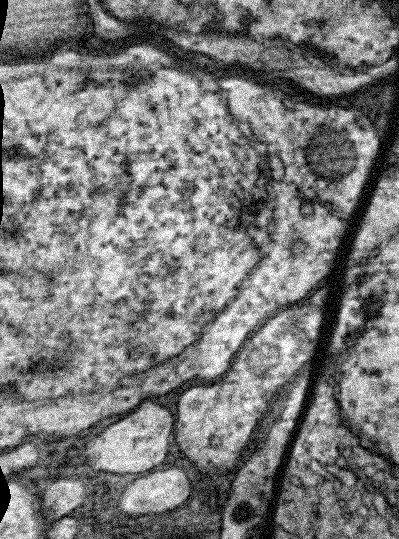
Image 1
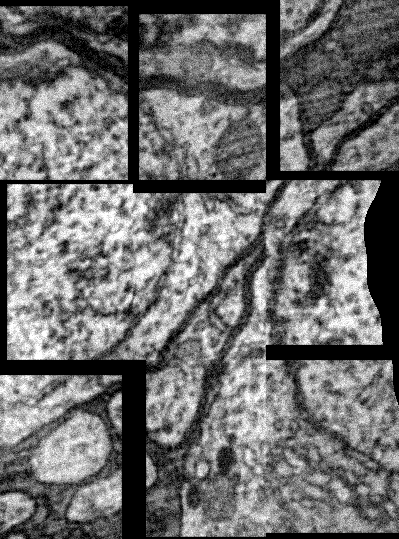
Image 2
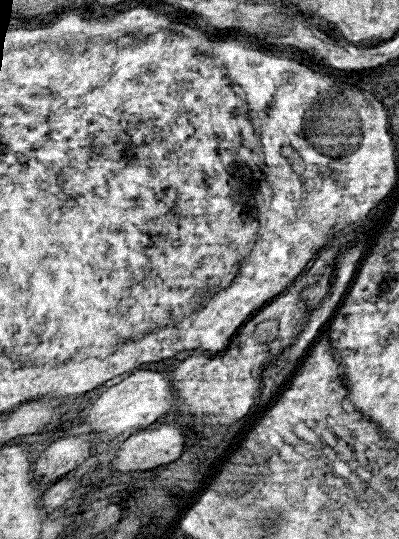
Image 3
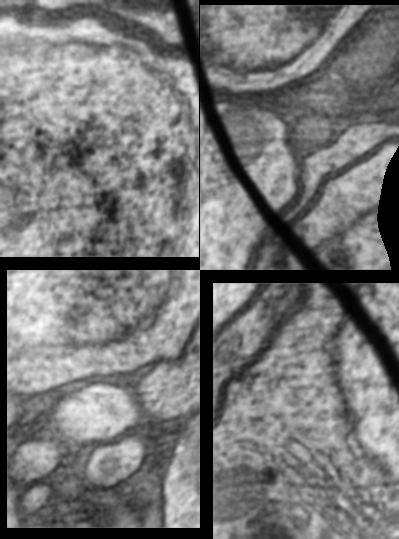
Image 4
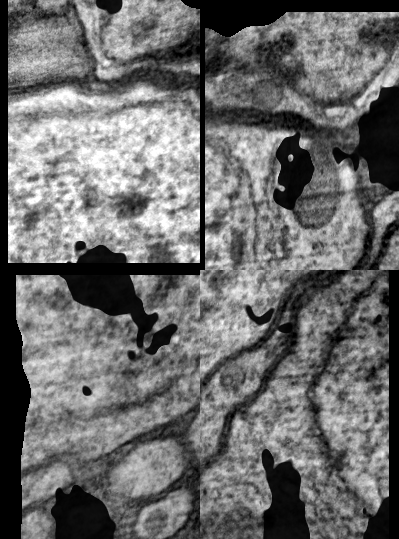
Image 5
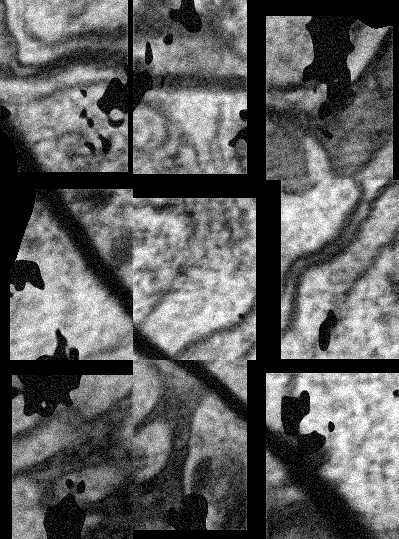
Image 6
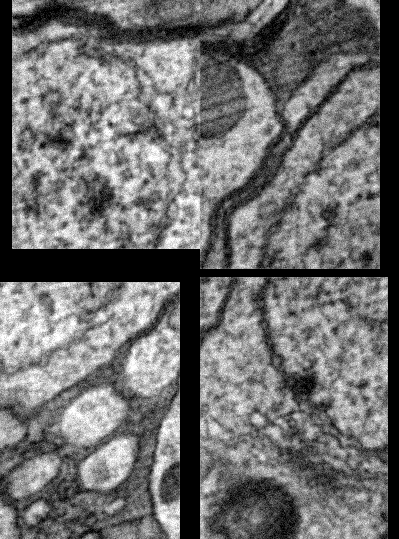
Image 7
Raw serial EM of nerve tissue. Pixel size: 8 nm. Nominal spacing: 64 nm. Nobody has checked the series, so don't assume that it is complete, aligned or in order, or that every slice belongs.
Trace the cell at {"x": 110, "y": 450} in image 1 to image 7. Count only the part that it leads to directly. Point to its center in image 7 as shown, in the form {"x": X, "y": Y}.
{"x": 88, "y": 419}

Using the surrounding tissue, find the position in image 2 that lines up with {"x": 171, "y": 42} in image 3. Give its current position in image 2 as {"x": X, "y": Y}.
{"x": 86, "y": 81}

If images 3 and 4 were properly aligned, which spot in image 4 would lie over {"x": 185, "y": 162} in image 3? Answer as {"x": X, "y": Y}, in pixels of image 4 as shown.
{"x": 125, "y": 167}

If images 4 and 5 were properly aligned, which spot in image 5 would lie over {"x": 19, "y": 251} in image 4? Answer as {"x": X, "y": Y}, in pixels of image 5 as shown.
{"x": 69, "y": 325}

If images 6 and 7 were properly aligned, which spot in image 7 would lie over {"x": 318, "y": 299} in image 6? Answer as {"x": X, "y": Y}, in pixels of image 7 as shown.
{"x": 250, "y": 237}

